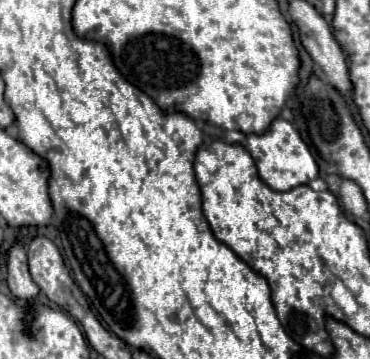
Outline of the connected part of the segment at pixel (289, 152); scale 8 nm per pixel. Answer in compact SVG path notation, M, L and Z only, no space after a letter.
M276 118L266 134L246 136L242 146L252 154L254 160L264 158L264 168L260 166L260 176L272 190L282 190L282 192L292 190L300 184L308 184L314 178L318 178L318 164L314 160L310 146L302 140L300 132L282 118Z

